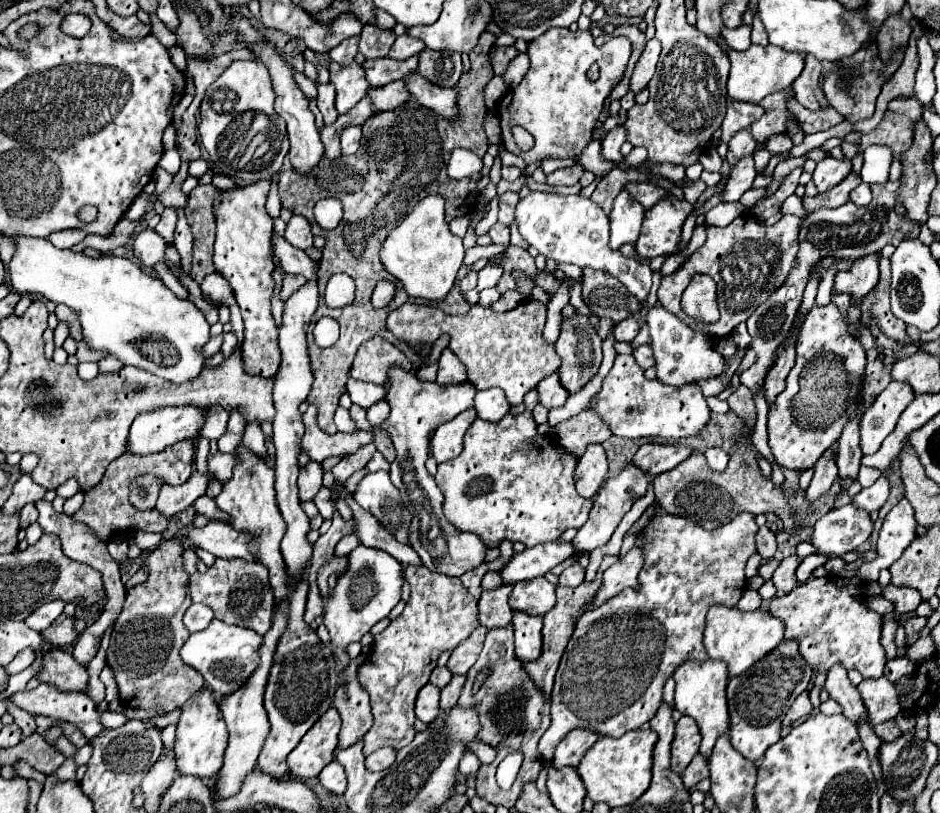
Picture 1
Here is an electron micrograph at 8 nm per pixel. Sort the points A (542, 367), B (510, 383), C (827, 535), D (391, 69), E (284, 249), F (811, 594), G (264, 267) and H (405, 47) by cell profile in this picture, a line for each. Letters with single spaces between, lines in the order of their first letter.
A B
C
D
E
F
G
H

